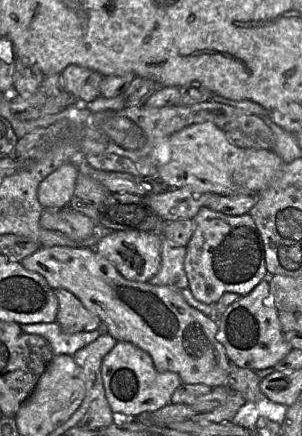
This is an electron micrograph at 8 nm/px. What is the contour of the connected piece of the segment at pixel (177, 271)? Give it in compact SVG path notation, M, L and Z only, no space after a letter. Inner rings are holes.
M161 234L161 264L158 273L148 284L154 286L171 286L180 290L187 289L189 282L184 270L186 247L172 247Z

